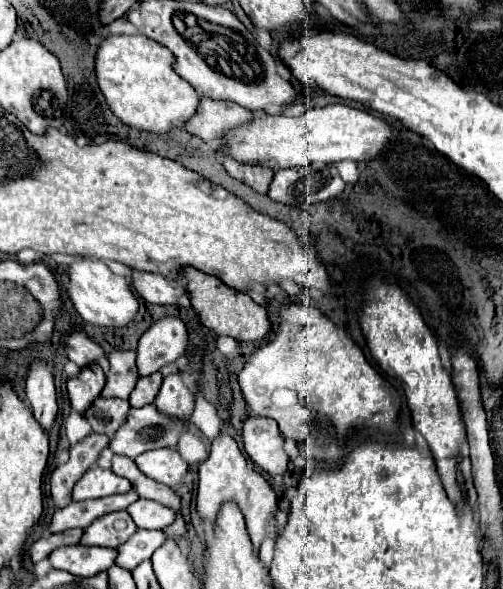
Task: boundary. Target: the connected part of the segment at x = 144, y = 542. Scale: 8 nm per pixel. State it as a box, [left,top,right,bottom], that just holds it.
[115,530,165,570]

